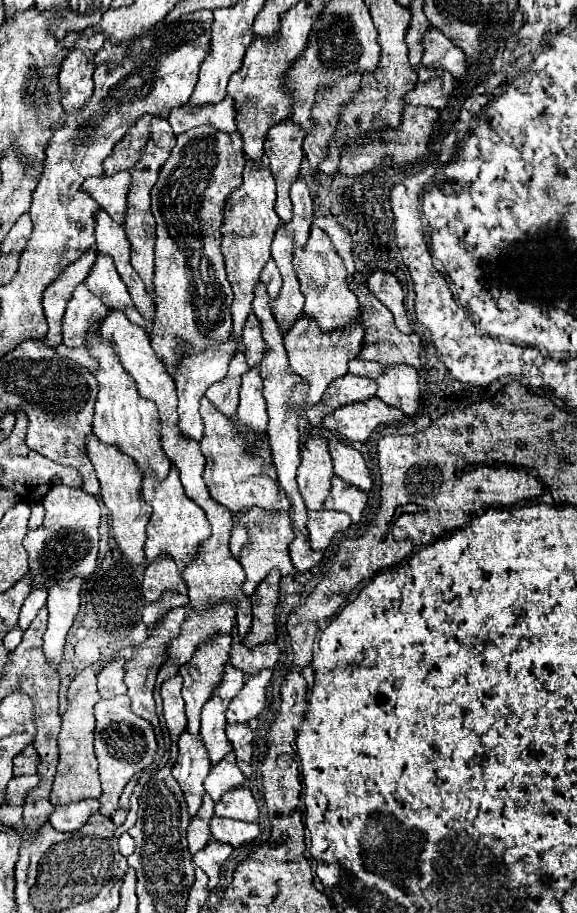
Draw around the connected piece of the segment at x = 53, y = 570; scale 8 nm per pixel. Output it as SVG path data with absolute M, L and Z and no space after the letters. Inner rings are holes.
M52 485L50 493L44 495L44 509L46 509L44 523L36 531L30 531L22 541L28 553L30 563L28 575L32 577L32 589L36 589L36 585L44 585L46 589L50 589L52 585L56 585L56 581L66 581L68 577L88 577L90 573L94 573L98 557L98 523L100 523L100 505L96 497L86 493L84 489Z

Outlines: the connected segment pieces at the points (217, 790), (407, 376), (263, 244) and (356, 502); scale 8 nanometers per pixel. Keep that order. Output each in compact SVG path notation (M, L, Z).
M230 751L220 763L212 765L208 777L204 779L204 789L206 789L206 793L210 793L210 797L214 799L214 803L218 803L220 797L226 791L242 785L244 781L246 779L244 779L244 775L240 773L240 769L236 765L234 751Z
M384 365L384 373L376 379L376 397L400 409L406 415L418 411L418 373L412 365Z
M246 157L246 167L242 175L242 185L236 189L236 193L228 195L228 201L224 205L224 219L220 225L222 233L222 255L226 261L226 273L228 281L234 291L234 301L232 301L232 321L234 321L234 331L232 335L240 343L242 337L242 327L246 323L248 313L252 311L252 299L254 299L254 287L260 281L260 271L270 259L270 243L274 239L276 229L280 227L280 217L274 211L274 201L276 201L276 183L268 167L252 169L254 161Z
M332 477L330 495L324 501L324 509L332 511L344 511L350 515L352 523L360 521L360 515L366 507L366 493L362 489L356 489L354 485L348 485L346 481L340 481L340 477Z

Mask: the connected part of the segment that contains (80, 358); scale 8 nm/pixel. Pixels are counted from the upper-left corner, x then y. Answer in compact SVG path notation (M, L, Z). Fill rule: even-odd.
M58 345L58 347L56 347L56 353L68 357L68 359L72 359L72 361L76 361L78 365L84 365L90 373L96 373L96 369L98 369L98 367L96 367L96 359L90 357L90 351L88 351L86 347L68 349L66 345Z

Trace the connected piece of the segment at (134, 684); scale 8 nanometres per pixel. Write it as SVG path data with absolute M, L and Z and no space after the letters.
M180 607L180 609L170 609L160 621L156 621L154 627L148 629L148 637L134 647L134 653L132 657L126 661L126 675L124 675L124 681L126 681L126 687L128 687L128 695L132 699L132 711L144 719L148 719L156 731L160 731L160 725L158 725L158 715L156 715L156 709L154 709L154 699L152 699L152 689L154 689L154 681L156 681L156 673L160 669L160 665L164 663L164 651L166 651L166 643L170 639L174 639L178 633L180 633L180 625L184 621L184 613L186 613L186 607Z

